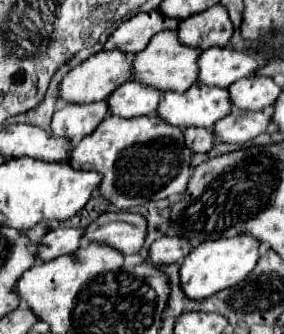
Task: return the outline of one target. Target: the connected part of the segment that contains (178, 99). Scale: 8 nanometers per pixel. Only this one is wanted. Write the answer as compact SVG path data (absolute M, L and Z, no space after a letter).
M201 83L191 85L185 93L169 91L159 103L157 115L169 125L187 127L213 127L215 121L231 113L227 89L215 89Z

